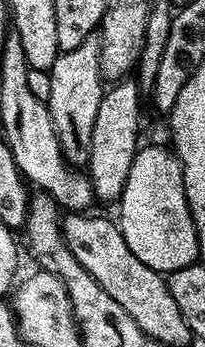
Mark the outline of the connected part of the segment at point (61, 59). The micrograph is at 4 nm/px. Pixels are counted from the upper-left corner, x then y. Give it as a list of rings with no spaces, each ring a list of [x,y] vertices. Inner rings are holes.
[[[97,34],[89,35],[76,49],[63,51],[49,69],[52,93],[48,100],[52,125],[60,141],[60,149],[67,163],[82,169],[90,162],[92,129],[96,125],[96,113],[100,109],[104,80],[100,67],[100,41]]]

